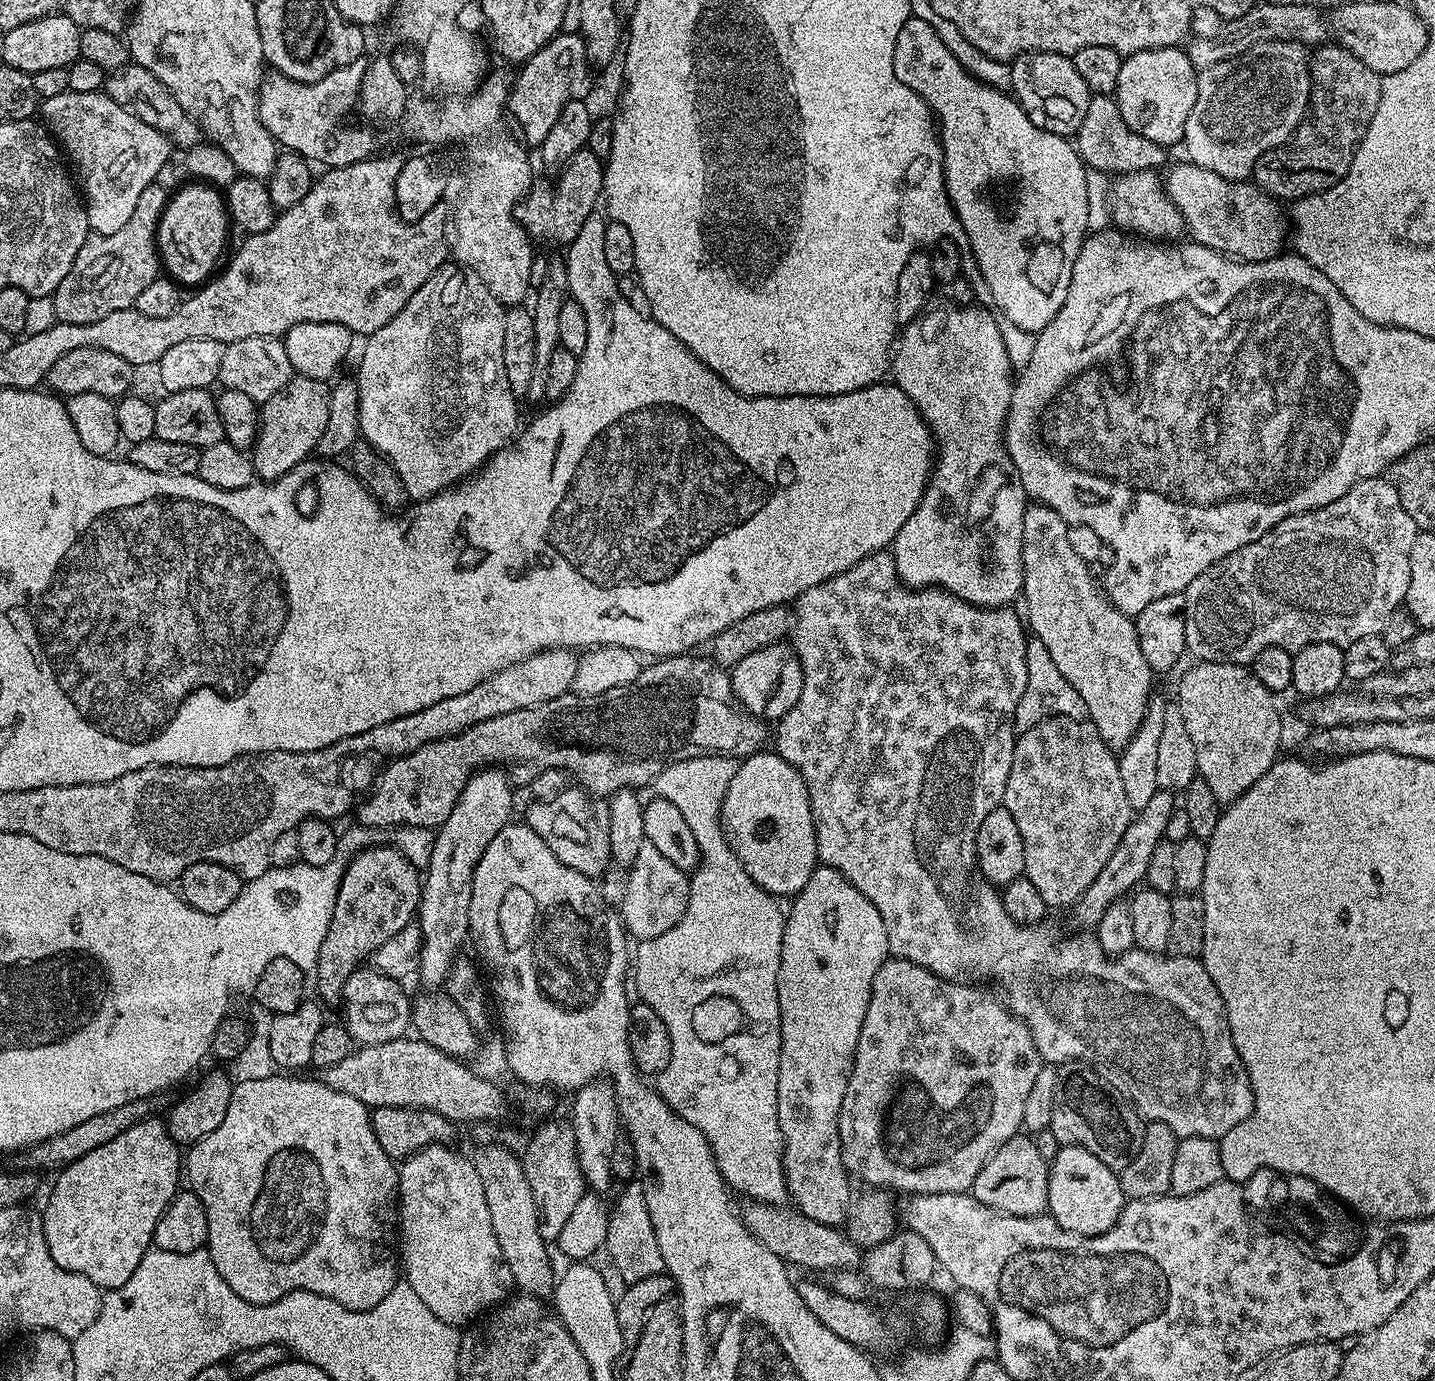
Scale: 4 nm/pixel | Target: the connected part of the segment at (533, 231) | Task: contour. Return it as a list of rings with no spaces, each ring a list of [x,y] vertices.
[[[585,150],[568,157],[559,169],[560,177],[556,180],[556,185],[551,188],[546,181],[537,179],[533,183],[528,193],[521,198],[516,206],[516,221],[523,226],[528,234],[529,241],[545,240],[548,244],[561,244],[567,246],[571,244],[572,239],[582,230],[582,222],[590,218],[597,211],[596,203],[601,203],[602,193],[604,191],[604,165],[605,161],[600,160],[592,153],[592,150]]]

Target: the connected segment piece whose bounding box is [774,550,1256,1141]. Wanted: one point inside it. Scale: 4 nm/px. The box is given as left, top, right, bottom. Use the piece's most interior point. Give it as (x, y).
(905, 731)

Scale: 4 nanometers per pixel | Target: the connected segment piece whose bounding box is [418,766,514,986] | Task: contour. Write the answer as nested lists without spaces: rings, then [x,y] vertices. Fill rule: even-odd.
[[[496,766],[472,773],[456,803],[456,809],[446,822],[435,829],[428,867],[423,869],[420,886],[420,966],[419,979],[440,986],[448,979],[464,940],[469,939],[468,911],[474,870],[494,834],[498,834],[513,819],[513,785],[507,772]]]

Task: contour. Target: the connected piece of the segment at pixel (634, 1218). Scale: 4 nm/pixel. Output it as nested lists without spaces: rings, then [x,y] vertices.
[[[638,1180],[629,1181],[614,1208],[608,1214],[607,1236],[605,1251],[612,1260],[612,1264],[625,1285],[637,1284],[639,1281],[648,1280],[652,1276],[659,1276],[664,1272],[664,1259],[662,1258],[658,1240],[654,1237],[653,1222],[647,1209],[645,1194],[642,1184]]]

